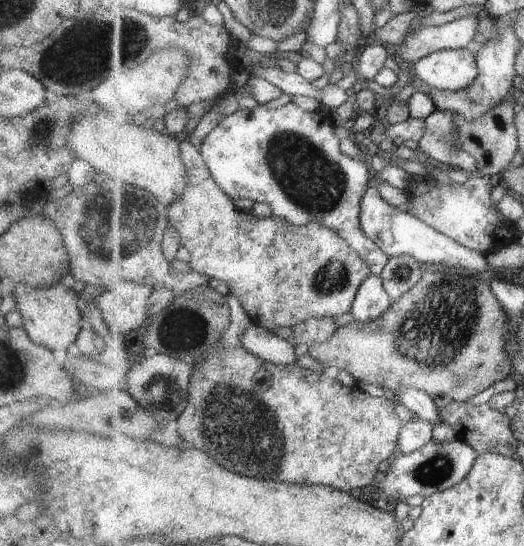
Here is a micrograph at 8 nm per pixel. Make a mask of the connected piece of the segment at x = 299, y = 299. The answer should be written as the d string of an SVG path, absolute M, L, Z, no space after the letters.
M183 141L180 149L189 186L185 194L168 207L168 218L190 253L188 269L225 282L229 292L241 300L252 320L270 331L275 331L275 328L293 328L310 318L335 319L350 312L359 287L372 274L372 269L340 233L321 222L294 225L275 215L263 218L249 211L241 211L235 206L233 198L227 196L217 181L213 180L201 149L191 141Z

